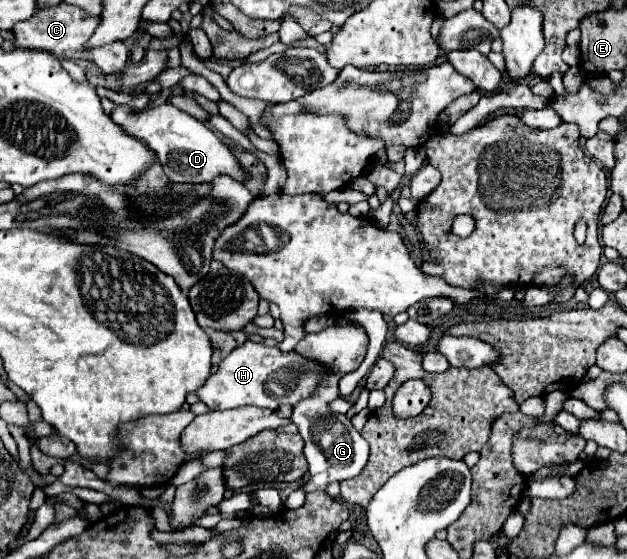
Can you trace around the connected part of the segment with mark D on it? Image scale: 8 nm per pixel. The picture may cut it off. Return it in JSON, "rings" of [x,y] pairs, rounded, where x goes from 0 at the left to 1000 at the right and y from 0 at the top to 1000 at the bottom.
{"rings":[[[271,182],[246,193],[230,193],[226,200],[214,200],[201,186],[185,186],[179,197],[179,215],[204,240],[230,250],[239,265],[246,265],[246,272],[252,272],[252,286],[271,326],[338,326],[348,311],[364,311],[373,315],[373,322],[389,322],[389,308],[383,304],[383,293],[364,261],[322,218],[284,197]]]}

